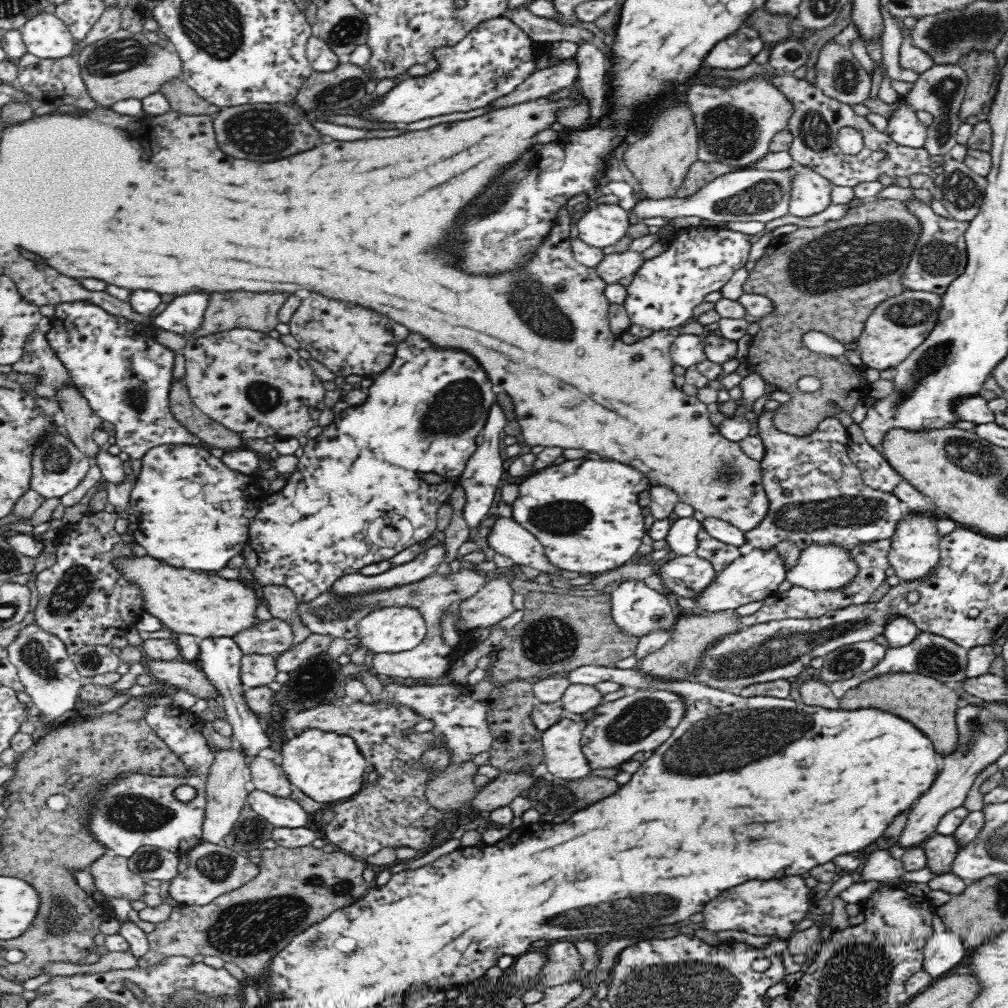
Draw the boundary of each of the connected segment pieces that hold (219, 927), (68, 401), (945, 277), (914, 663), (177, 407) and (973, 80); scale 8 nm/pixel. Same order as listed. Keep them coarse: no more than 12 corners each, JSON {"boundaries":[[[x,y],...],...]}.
{"boundaries":[[[262,849],[260,875],[147,934],[140,967],[216,956],[258,976],[365,896],[345,851]],[[73,383],[51,400],[66,418],[63,431],[85,456],[98,456],[93,433],[103,421]],[[918,198],[916,248],[903,290],[942,296],[966,270],[969,222],[940,216]],[[919,631],[889,648],[864,677],[830,685],[836,698],[888,672],[916,672],[943,683],[964,681],[967,649]],[[173,378],[173,416],[209,448],[234,451],[244,440],[204,415],[186,381]],[[970,50],[958,65],[968,75],[962,122],[983,116],[999,72],[995,50]]]}

